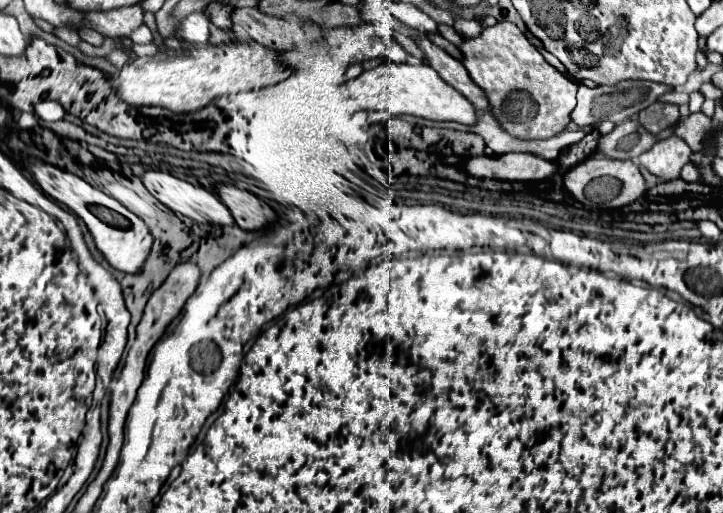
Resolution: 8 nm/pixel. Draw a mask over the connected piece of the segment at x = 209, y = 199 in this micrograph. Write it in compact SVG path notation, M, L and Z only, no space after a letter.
M146 171L142 175L142 181L146 185L146 189L160 201L164 203L166 207L170 207L174 213L182 213L198 223L216 223L216 225L234 225L234 217L232 213L228 211L228 207L218 199L218 195L214 195L212 191L206 191L204 187L200 185L192 185L188 181L182 181L166 171Z

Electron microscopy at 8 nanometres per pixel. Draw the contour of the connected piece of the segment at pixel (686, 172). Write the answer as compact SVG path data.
M690 161L690 163L686 163L686 167L682 169L680 179L684 179L684 181L700 181L700 179L702 179L702 173L700 173L698 165Z

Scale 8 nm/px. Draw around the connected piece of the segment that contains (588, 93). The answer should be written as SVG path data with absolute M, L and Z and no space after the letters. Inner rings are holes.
M620 81L618 85L604 85L604 87L586 87L580 85L578 89L578 105L572 111L572 121L580 127L596 127L600 121L610 119L616 125L620 125L626 119L632 119L638 115L642 109L646 109L650 103L654 103L660 95L672 91L674 87L664 85L664 83L654 83L654 81Z

